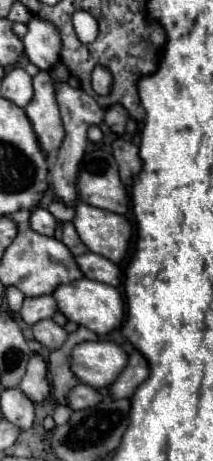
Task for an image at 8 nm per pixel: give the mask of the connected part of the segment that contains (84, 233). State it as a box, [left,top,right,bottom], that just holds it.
[76,203,132,263]

